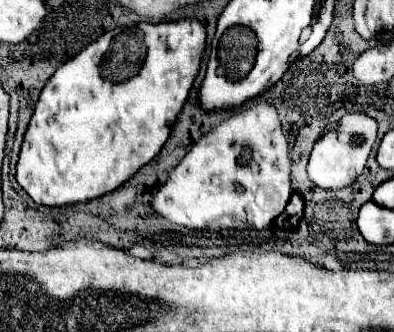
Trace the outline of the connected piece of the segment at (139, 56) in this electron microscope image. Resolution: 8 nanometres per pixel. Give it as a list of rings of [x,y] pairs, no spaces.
[[[199,19],[139,23],[127,31],[115,27],[63,63],[47,81],[29,121],[19,153],[17,183],[39,205],[61,207],[97,199],[115,191],[147,165],[165,145],[173,121],[183,111],[201,67],[207,31]]]

